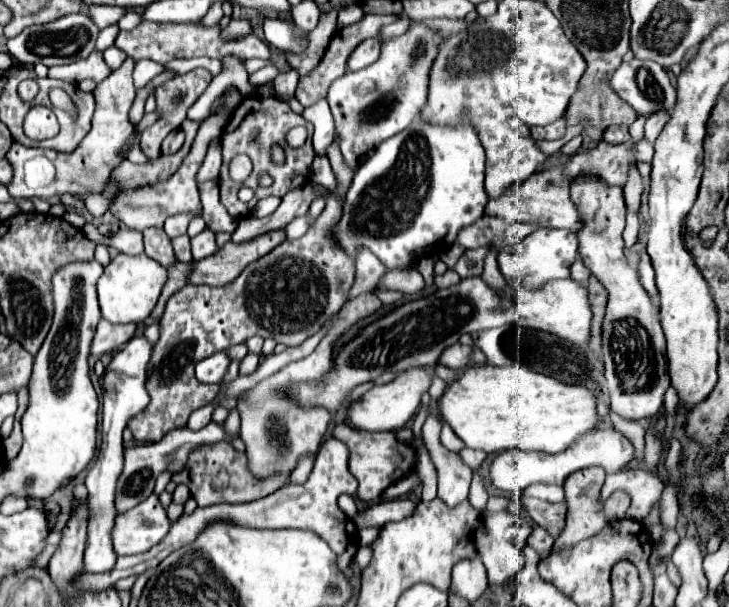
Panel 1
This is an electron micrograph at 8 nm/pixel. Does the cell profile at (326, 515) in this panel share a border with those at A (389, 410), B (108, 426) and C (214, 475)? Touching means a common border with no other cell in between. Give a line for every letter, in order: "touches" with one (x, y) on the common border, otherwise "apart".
A: apart
B: touches (102, 572)
C: touches (244, 502)

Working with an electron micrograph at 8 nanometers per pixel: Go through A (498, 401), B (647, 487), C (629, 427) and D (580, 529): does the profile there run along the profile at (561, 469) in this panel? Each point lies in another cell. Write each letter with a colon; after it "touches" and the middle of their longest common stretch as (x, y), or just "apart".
A: touches (545, 451)
B: touches (618, 471)
C: touches (625, 436)
D: touches (584, 468)

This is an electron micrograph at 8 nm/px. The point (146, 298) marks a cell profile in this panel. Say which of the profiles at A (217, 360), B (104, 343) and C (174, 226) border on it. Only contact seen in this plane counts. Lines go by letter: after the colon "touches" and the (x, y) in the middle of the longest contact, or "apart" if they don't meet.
A: apart
B: touches (118, 322)
C: apart

